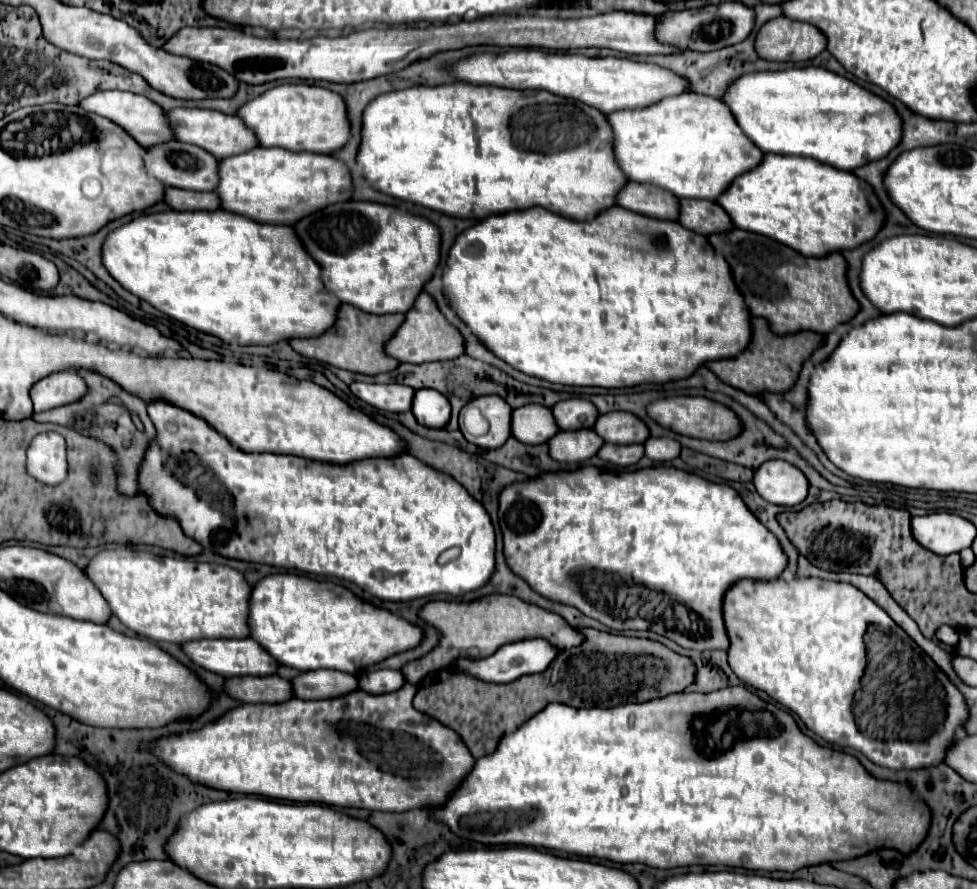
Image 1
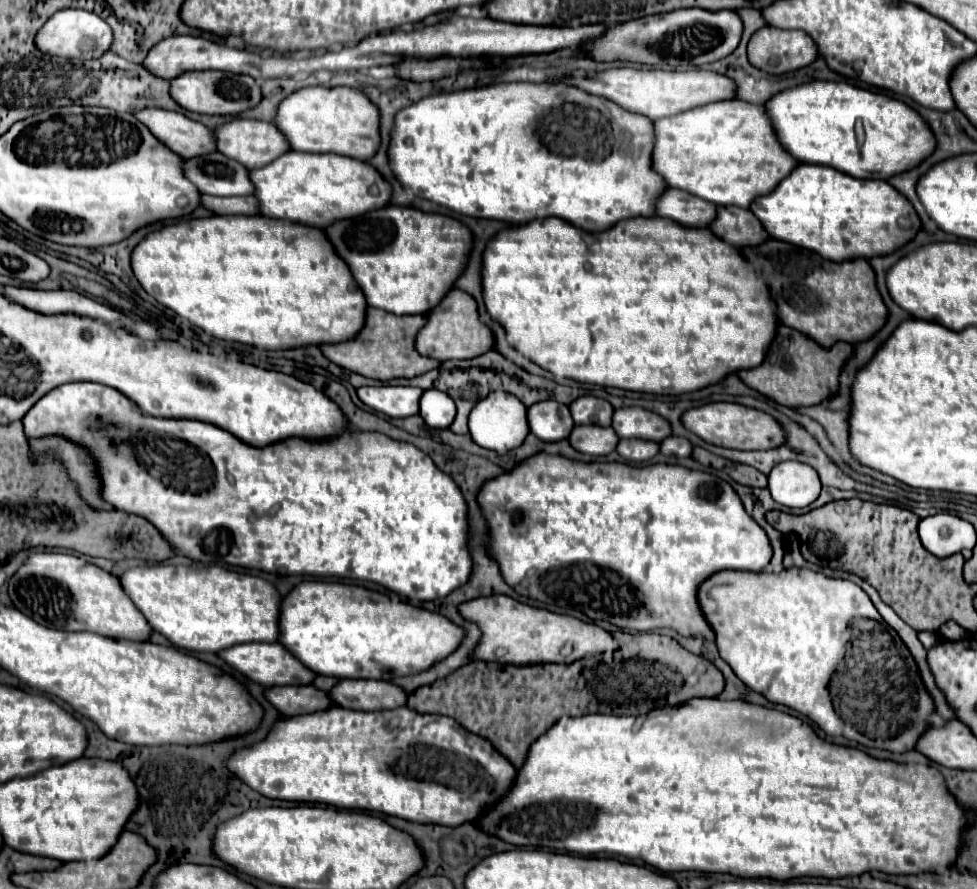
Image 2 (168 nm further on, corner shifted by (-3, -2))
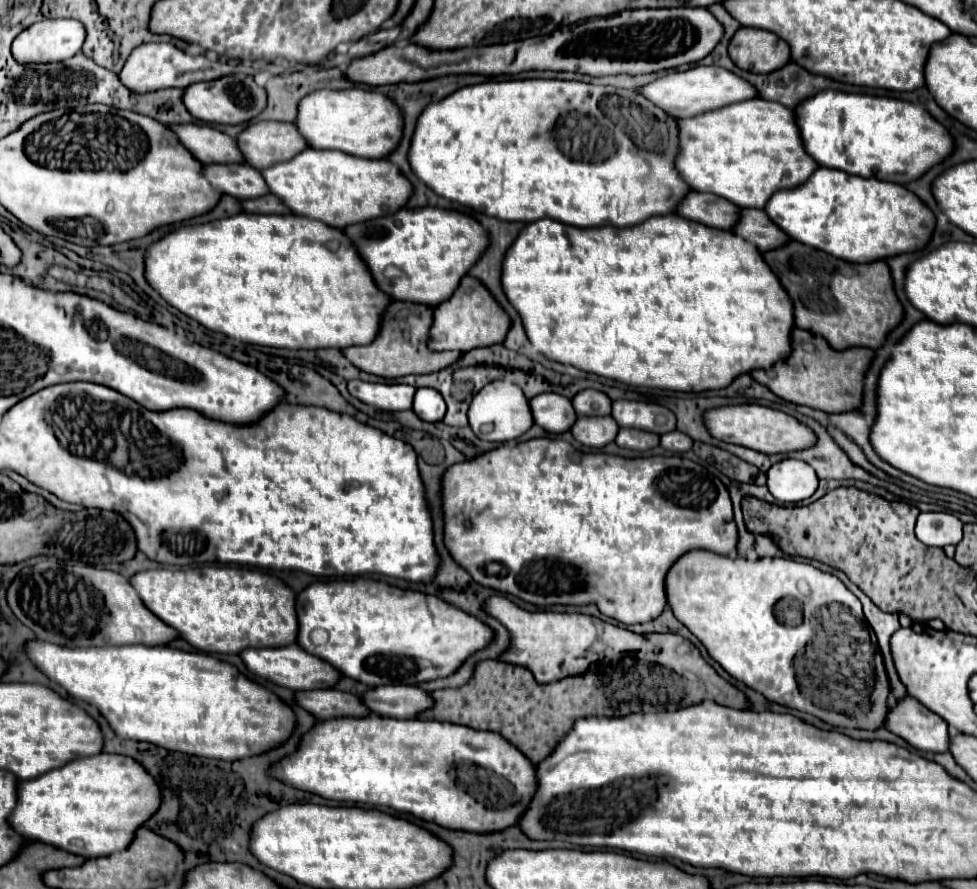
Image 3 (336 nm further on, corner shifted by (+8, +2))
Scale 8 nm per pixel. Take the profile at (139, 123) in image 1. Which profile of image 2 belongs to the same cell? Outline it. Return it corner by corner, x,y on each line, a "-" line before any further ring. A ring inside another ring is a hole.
139,110
133,112
135,118
145,122
153,134
165,142
179,156
195,158
203,154
217,152
217,142
213,130
203,126
201,122
189,120
179,112
169,110

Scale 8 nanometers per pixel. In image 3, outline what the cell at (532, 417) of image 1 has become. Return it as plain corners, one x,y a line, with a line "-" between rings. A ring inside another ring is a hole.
538,394
530,400
530,410
534,416
534,424
544,428
546,432
568,432
576,422
576,412
572,402
560,394

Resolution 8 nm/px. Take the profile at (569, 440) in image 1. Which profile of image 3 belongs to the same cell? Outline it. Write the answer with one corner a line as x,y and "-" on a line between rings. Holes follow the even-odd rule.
594,416
594,418
578,418
570,428
572,436
590,448
602,448
612,442
618,434
618,424
612,416

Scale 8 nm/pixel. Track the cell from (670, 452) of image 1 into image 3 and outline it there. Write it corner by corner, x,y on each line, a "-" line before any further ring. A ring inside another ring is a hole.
674,430
674,432
668,432
668,434
662,434
660,436
660,446
668,452
686,452
692,448
692,438

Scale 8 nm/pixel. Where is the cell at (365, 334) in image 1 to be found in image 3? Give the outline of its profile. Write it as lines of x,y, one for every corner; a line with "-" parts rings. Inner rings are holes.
392,302
390,306
386,306
382,314
382,322
380,322
376,338
366,346
344,348
342,354
356,368
374,376
382,376
382,378
398,378
406,374
430,374
430,372
442,370
448,364
456,362
460,358
460,352
430,352
426,348
428,328
432,324
432,312
434,312
432,306

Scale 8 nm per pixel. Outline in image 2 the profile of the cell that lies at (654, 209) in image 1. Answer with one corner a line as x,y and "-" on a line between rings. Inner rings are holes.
669,188
657,200
657,216
671,218
683,226
707,228
717,218
717,204
685,194
683,190

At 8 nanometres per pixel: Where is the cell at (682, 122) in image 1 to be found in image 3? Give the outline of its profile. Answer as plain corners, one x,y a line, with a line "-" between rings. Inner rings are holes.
764,98
734,102
692,118
678,118
678,154
674,166
680,178
698,192
712,192
740,208
762,208
780,188
792,188
808,180
818,164
804,152
790,108

